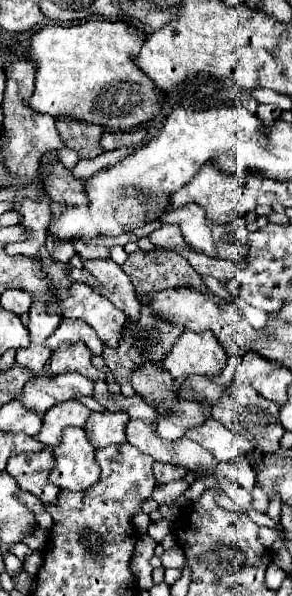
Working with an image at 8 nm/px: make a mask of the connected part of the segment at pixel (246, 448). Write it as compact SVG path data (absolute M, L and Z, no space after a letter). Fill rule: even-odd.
M212 419L212 425L202 423L202 427L196 427L186 437L200 443L204 449L208 449L212 455L216 455L218 461L234 461L236 457L248 455L250 451L254 451L254 445L248 439L232 433L216 419ZM202 427L204 427L204 431L198 431Z

